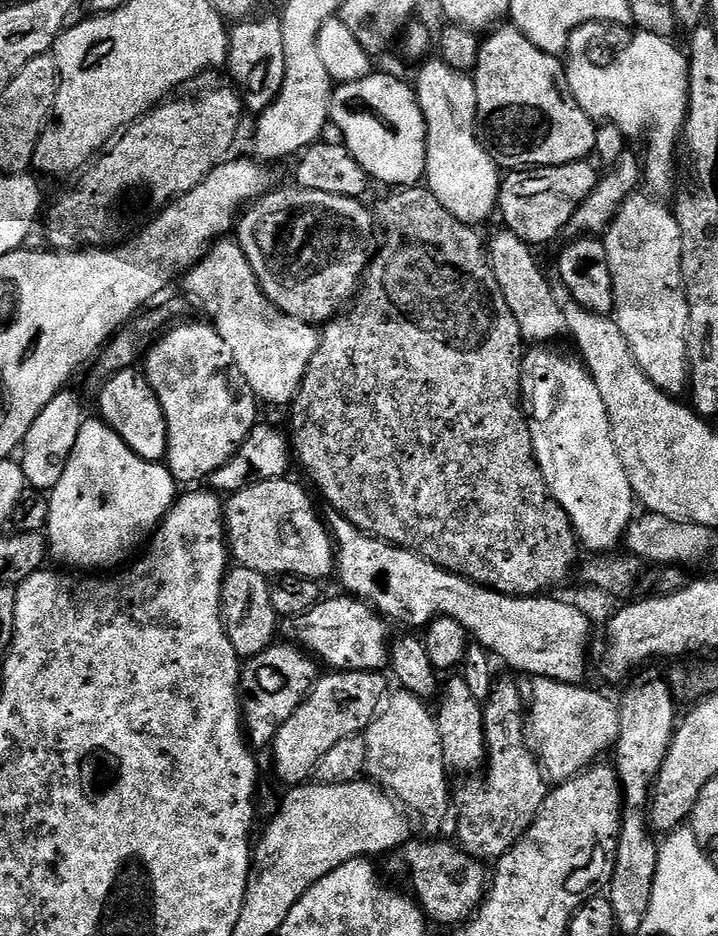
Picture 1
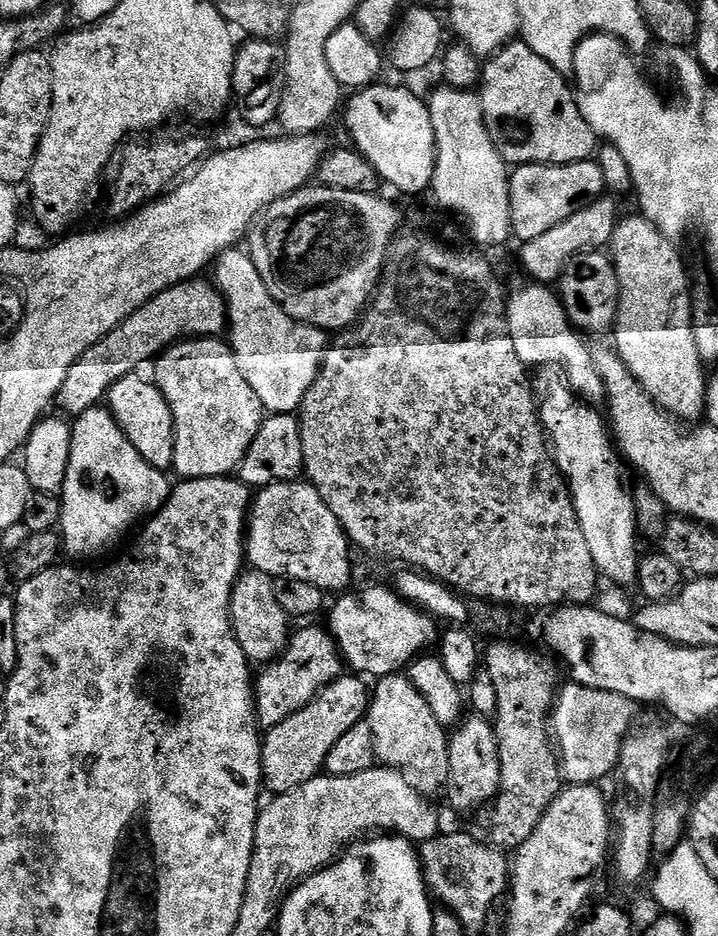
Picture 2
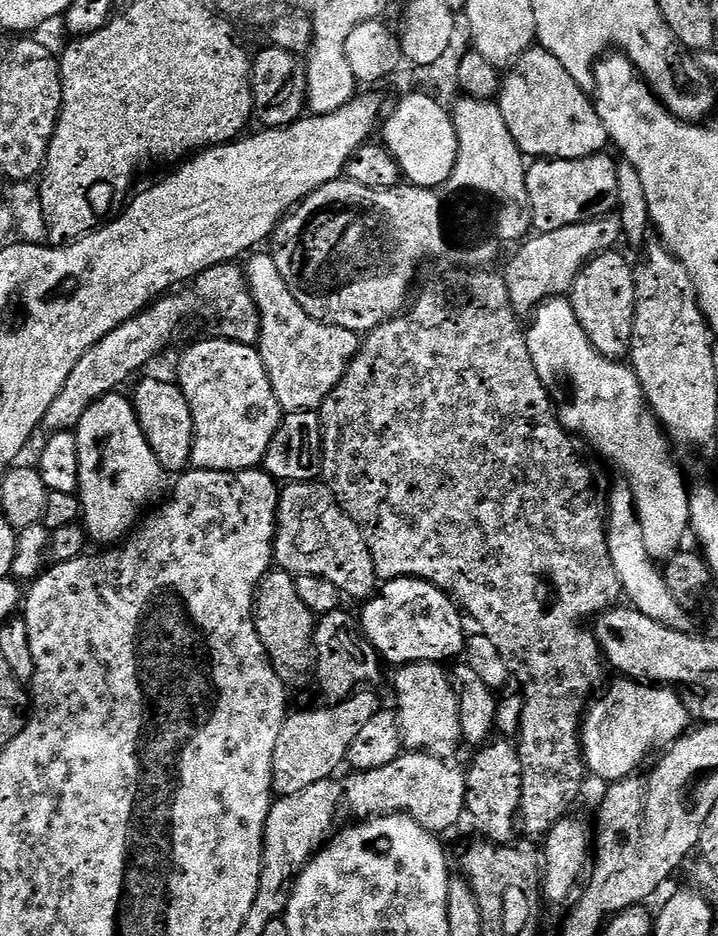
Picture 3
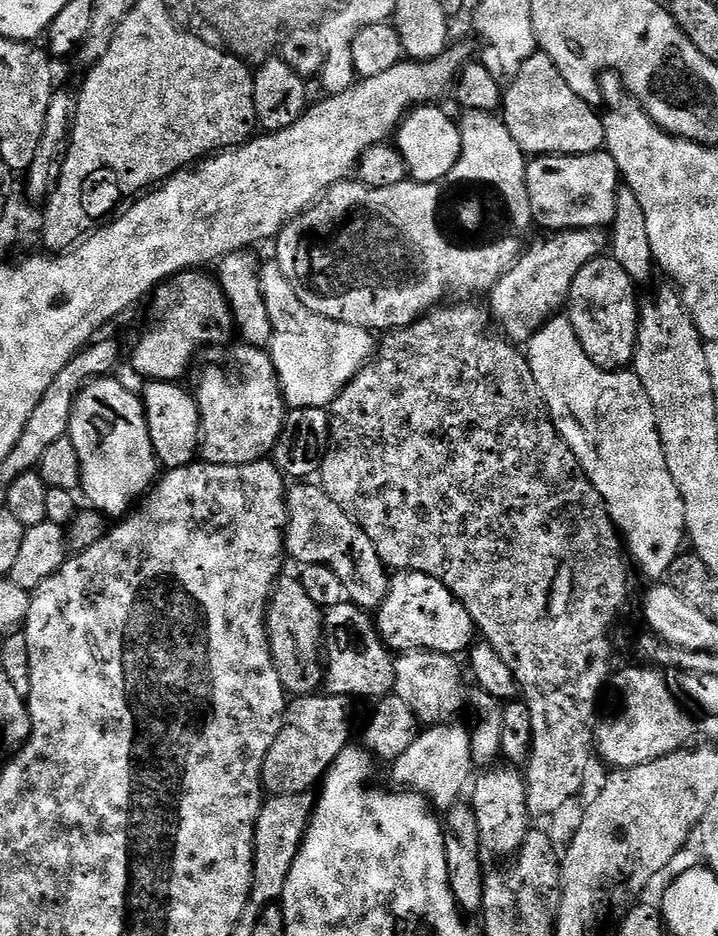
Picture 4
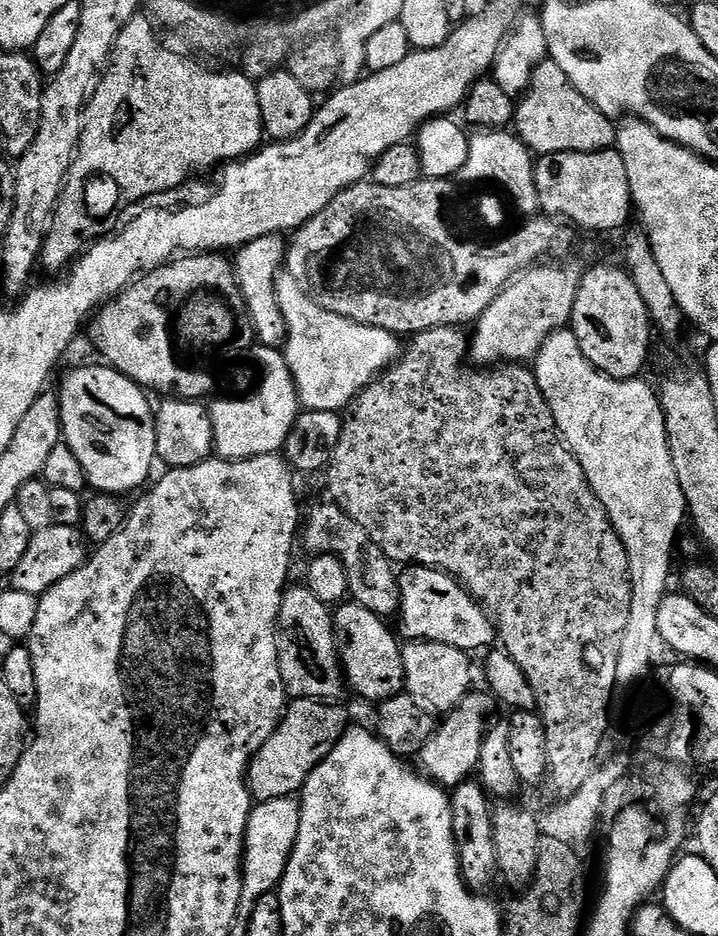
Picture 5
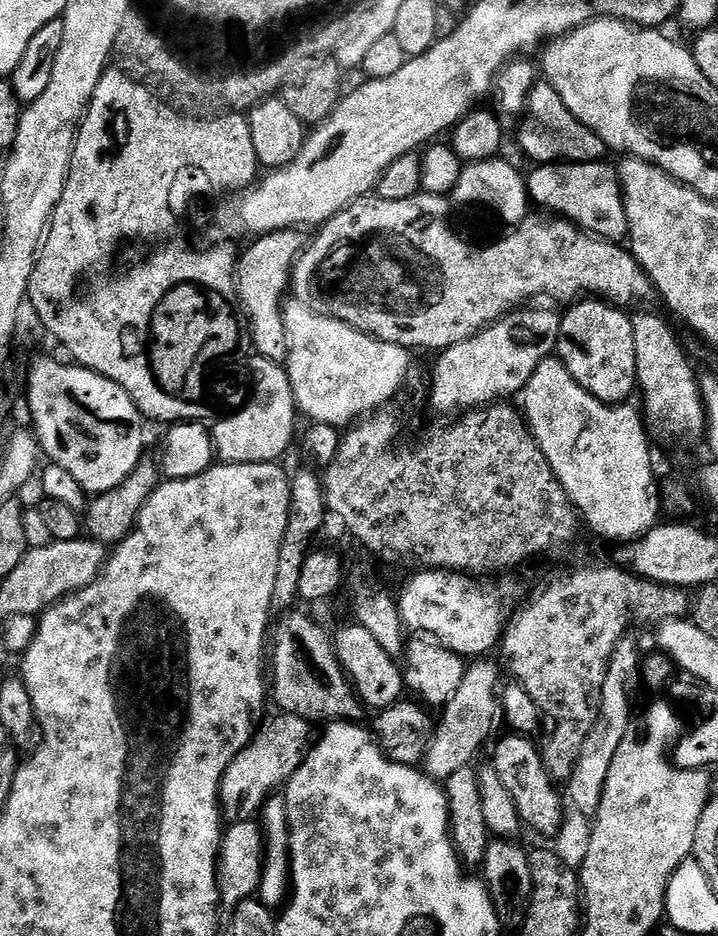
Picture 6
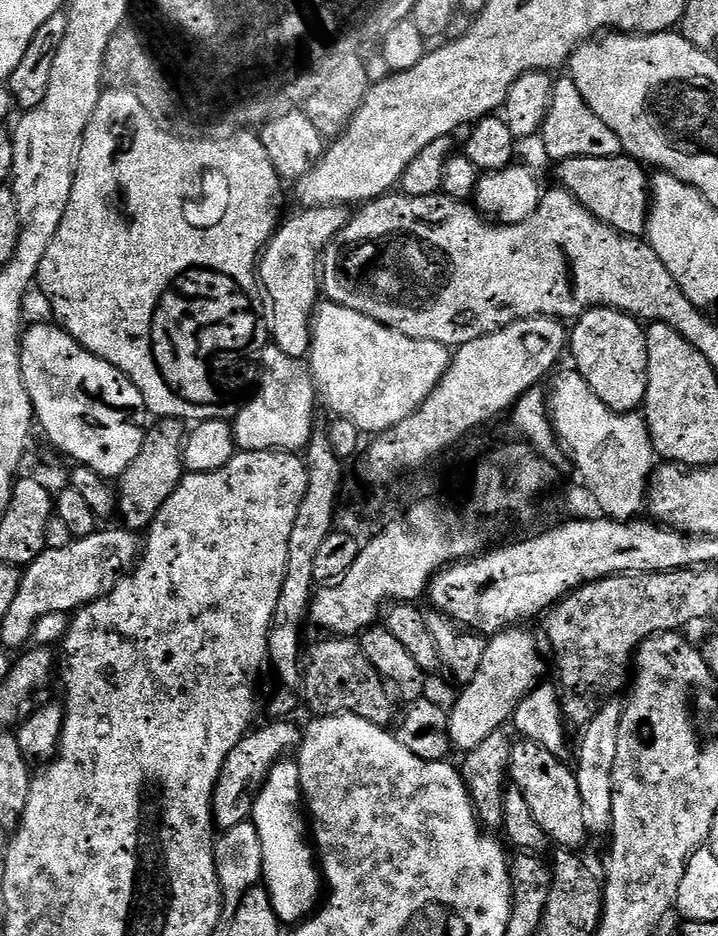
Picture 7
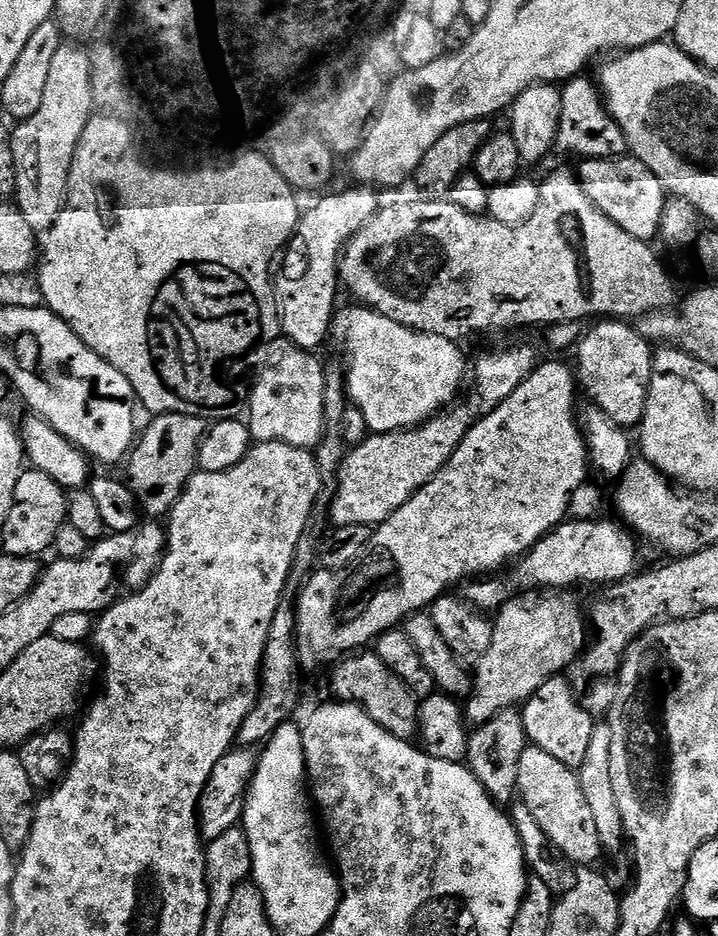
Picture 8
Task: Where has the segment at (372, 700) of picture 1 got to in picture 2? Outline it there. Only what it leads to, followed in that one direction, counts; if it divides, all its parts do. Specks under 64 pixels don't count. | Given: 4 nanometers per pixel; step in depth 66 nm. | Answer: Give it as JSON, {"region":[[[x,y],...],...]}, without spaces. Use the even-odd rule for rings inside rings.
{"region":[[[341,674],[316,695],[314,702],[298,710],[298,714],[290,714],[286,722],[267,729],[267,751],[269,748],[272,752],[280,752],[280,756],[272,760],[272,772],[278,779],[284,780],[283,791],[294,790],[296,785],[305,784],[321,775],[330,750],[334,750],[334,742],[338,742],[346,730],[367,717],[370,688],[363,682],[359,675]]]}

